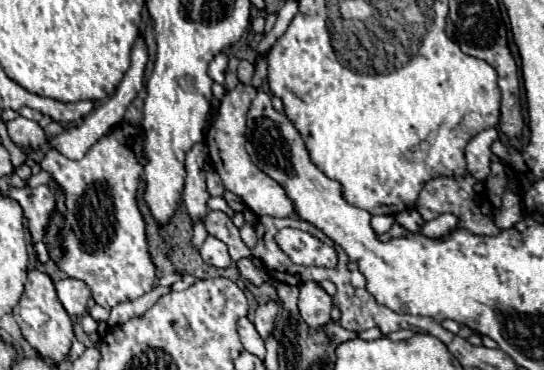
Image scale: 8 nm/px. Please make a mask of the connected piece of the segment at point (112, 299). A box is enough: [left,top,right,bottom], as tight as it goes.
[40,124,156,310]

